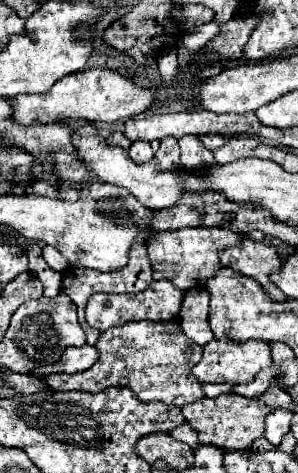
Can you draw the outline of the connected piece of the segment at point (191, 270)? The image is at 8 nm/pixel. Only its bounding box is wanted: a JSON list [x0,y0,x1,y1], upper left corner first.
[147,227,241,291]

